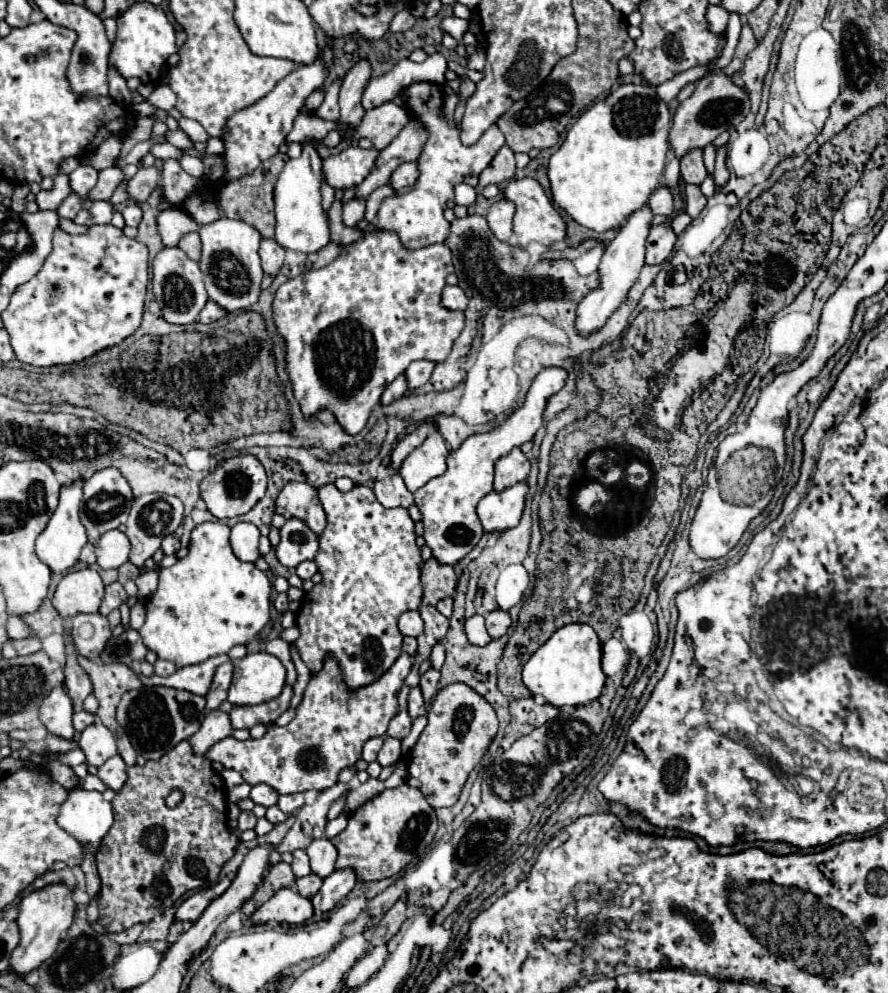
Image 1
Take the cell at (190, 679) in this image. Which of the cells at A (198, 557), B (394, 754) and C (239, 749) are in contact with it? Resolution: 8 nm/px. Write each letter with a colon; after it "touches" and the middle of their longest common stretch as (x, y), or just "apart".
A: touches (202, 661)
B: apart
C: apart

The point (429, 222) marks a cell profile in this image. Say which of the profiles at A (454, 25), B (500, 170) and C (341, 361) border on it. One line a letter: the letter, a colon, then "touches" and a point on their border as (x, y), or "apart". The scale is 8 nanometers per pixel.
A: apart
B: touches (492, 158)
C: touches (402, 243)

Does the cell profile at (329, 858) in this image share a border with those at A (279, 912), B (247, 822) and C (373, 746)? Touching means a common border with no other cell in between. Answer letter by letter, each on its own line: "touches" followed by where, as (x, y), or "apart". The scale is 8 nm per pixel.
A: apart
B: apart
C: apart

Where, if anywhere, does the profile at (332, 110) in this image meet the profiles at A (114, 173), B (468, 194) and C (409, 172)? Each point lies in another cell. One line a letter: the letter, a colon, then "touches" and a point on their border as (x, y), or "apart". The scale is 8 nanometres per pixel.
A: apart
B: apart
C: apart

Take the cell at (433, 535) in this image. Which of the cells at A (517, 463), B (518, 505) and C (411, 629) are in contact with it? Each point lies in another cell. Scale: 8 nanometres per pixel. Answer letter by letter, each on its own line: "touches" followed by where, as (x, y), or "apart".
A: touches (495, 462)
B: touches (476, 510)
C: apart

